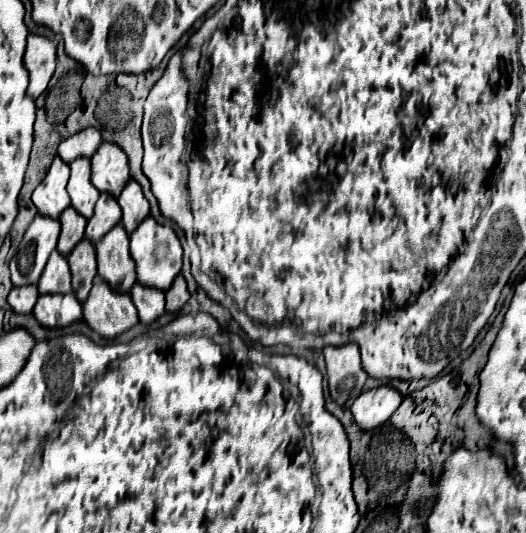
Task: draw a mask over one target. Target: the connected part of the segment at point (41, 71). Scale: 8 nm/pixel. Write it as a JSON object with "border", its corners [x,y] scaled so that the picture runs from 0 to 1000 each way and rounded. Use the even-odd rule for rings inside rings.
{"border":[[[55,64],[44,120],[55,131],[51,176],[59,184],[70,184],[89,165],[89,158],[101,143],[101,131],[105,131],[105,98],[108,98],[108,90],[97,75]]]}

